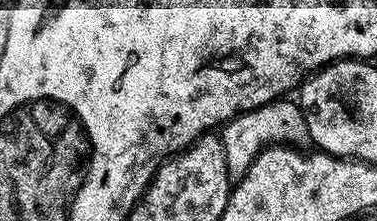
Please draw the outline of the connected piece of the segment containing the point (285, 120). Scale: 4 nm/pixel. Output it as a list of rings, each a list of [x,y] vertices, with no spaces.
[[[275,100],[255,110],[238,114],[231,122],[221,127],[220,137],[224,144],[228,172],[234,180],[245,176],[258,153],[267,150],[269,146],[302,148],[310,142],[306,113],[294,100]]]

